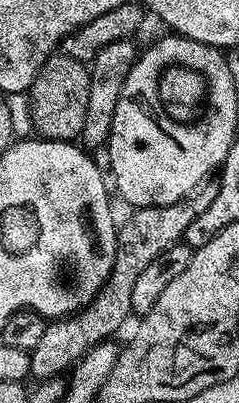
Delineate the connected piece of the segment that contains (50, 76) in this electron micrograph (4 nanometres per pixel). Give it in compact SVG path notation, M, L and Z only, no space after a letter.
M63 54L49 56L48 61L38 70L30 89L30 103L35 131L43 139L72 142L83 133L86 106L90 99L88 70L88 64Z

